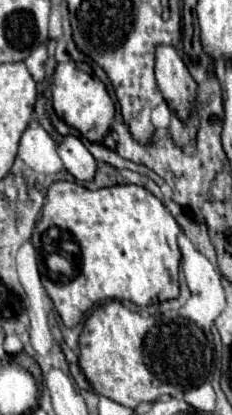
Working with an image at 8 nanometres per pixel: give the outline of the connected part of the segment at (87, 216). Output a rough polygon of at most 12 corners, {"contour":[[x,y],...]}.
{"contour":[[57,181],[37,233],[39,261],[65,327],[107,299],[179,297],[175,217],[147,189]]}

